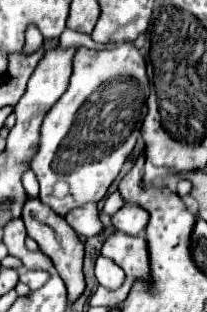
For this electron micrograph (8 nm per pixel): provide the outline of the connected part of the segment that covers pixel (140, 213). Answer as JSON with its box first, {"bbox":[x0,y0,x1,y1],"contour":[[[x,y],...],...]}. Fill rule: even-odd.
{"bbox":[112,203,148,235],"contour":[[[124,203],[112,215],[112,225],[130,235],[142,235],[146,221],[148,221],[148,213],[140,205],[134,205],[134,203]]]}

